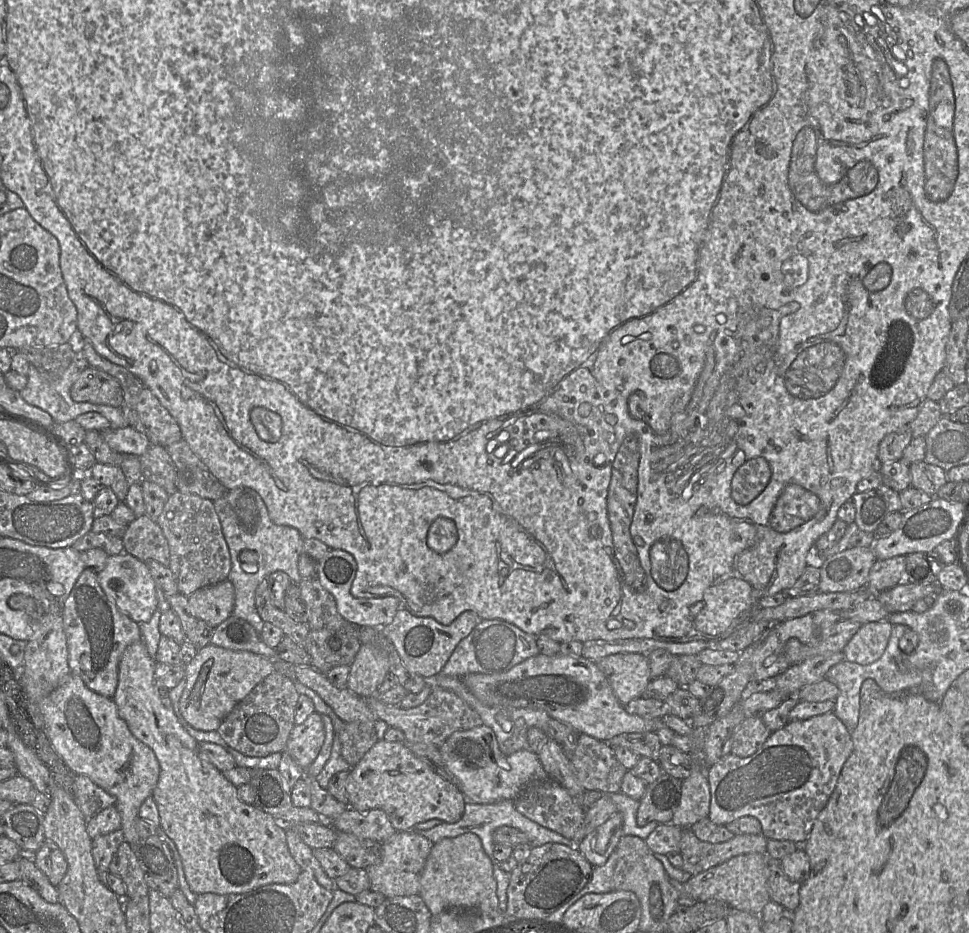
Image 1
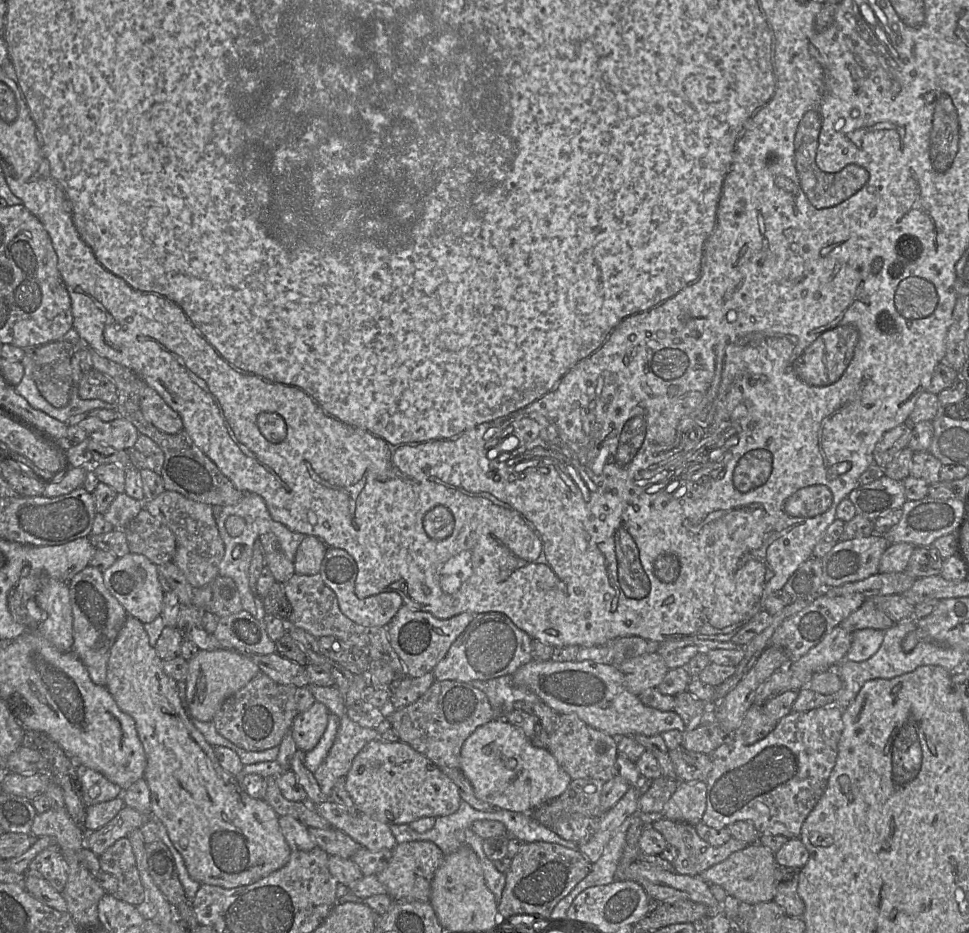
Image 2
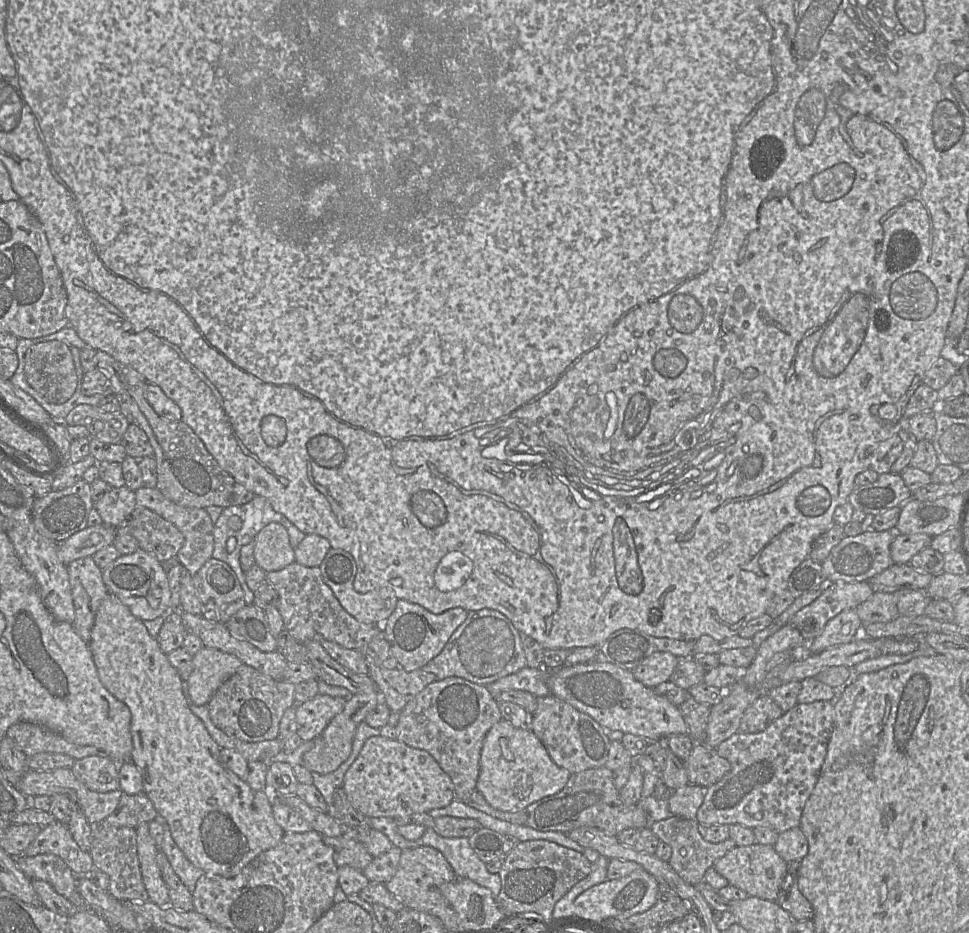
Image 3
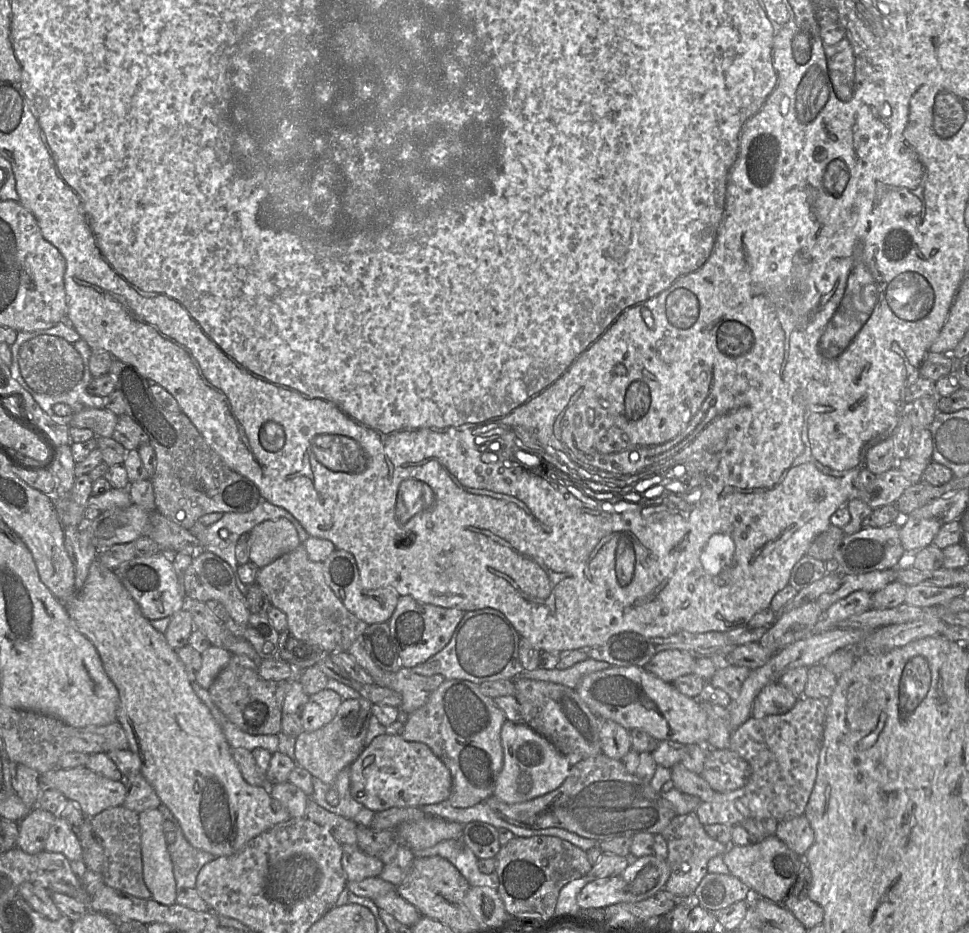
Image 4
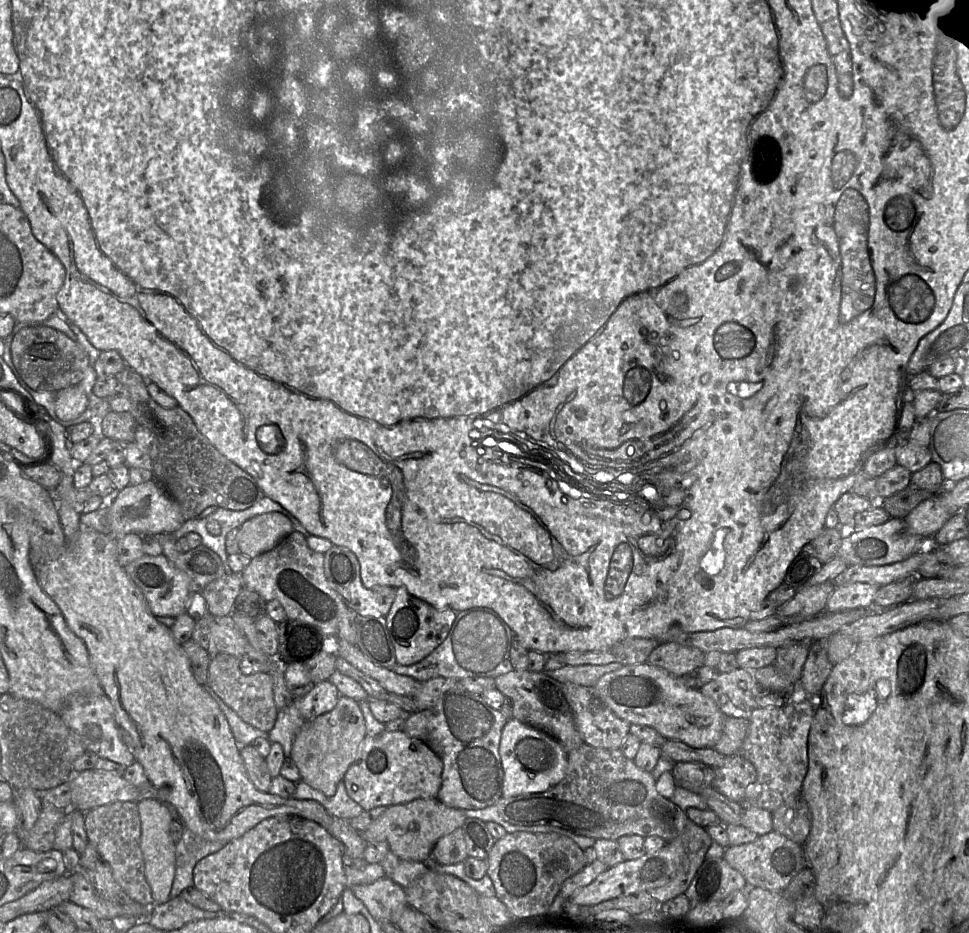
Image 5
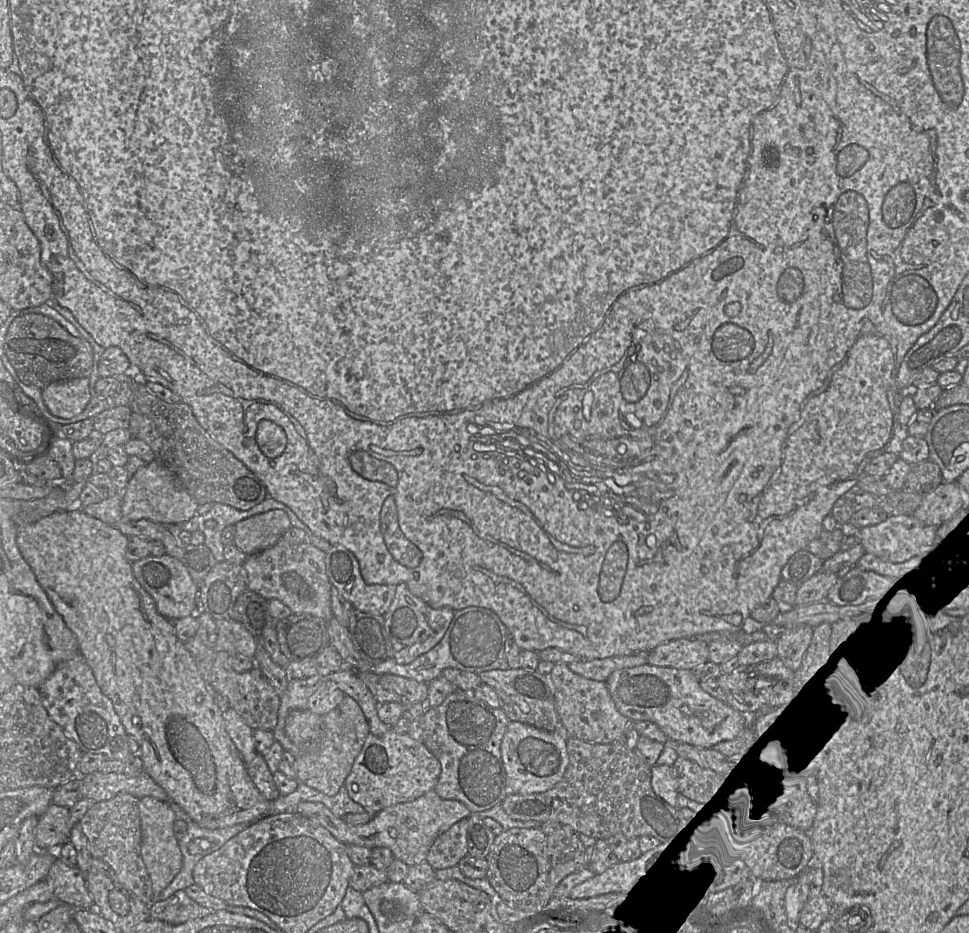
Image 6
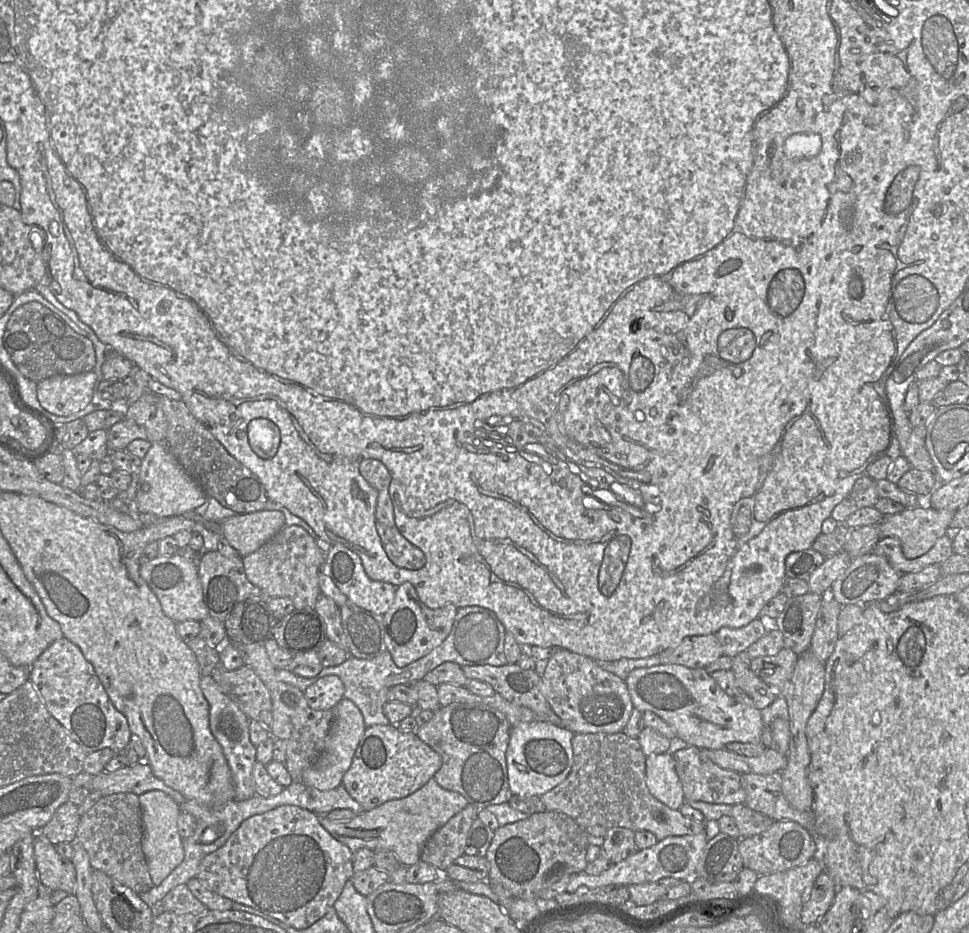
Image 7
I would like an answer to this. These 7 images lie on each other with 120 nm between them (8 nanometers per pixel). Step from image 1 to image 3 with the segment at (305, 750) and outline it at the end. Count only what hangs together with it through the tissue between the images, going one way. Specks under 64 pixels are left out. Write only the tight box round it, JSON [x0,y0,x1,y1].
[296,694,347,742]

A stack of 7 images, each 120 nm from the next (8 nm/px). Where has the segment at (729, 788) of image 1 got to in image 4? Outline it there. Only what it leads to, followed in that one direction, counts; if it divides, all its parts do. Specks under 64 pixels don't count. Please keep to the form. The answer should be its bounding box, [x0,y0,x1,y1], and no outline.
[695,696,826,826]

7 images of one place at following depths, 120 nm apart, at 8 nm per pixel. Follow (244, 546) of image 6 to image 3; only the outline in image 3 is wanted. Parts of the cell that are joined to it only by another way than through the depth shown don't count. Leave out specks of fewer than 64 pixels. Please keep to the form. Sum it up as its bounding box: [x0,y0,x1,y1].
[254,522,295,572]

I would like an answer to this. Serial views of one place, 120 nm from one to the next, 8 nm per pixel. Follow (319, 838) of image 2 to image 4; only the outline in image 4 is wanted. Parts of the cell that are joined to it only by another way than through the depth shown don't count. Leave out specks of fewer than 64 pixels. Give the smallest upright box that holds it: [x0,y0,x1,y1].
[342,845,384,881]

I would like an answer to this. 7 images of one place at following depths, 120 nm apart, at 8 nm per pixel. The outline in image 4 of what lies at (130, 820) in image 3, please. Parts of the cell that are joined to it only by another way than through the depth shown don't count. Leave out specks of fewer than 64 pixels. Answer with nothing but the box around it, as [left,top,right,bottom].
[122,773,160,813]

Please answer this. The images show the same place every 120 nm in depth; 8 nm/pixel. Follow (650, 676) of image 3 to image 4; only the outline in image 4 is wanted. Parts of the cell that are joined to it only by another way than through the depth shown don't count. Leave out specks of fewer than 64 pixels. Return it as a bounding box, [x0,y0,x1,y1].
[644,649,695,683]

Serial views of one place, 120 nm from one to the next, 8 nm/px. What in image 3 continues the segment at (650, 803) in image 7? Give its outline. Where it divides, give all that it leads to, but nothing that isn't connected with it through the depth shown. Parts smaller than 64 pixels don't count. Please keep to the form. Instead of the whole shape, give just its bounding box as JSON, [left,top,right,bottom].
[462,766,649,836]

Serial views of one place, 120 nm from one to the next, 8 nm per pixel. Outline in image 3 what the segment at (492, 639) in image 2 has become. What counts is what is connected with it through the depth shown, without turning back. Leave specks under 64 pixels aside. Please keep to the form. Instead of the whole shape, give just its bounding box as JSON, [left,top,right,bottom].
[421,608,526,686]

